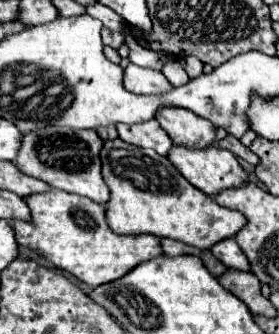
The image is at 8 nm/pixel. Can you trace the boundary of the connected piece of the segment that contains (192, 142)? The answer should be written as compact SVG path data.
M162 106L156 112L158 124L168 132L174 144L204 148L214 144L214 126L212 122L184 110L180 106Z

